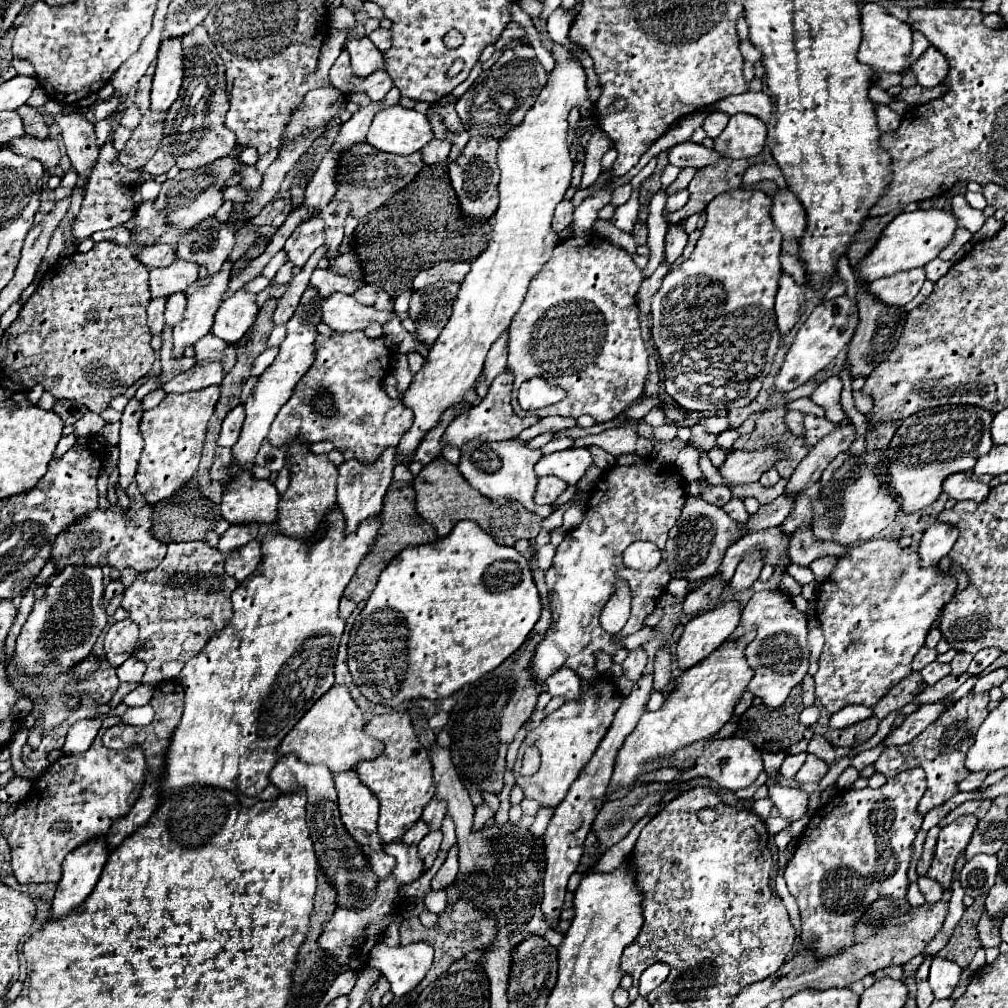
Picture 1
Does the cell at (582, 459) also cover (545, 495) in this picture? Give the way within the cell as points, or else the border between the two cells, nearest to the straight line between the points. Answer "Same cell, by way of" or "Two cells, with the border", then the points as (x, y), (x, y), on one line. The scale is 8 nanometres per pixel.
Two cells, with the border (538, 477), (559, 477), (559, 479), (566, 481), (568, 486)

